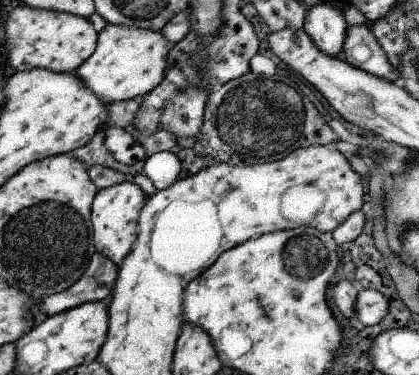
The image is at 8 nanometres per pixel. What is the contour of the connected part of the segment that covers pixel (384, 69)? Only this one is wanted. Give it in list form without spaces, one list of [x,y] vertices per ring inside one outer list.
[[[365,24],[347,26],[347,40],[341,52],[349,66],[365,70],[371,76],[385,78],[389,82],[397,80],[397,70],[389,64],[385,50],[379,46],[375,34],[369,32]]]

